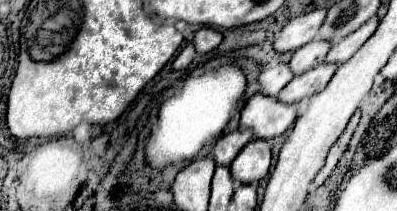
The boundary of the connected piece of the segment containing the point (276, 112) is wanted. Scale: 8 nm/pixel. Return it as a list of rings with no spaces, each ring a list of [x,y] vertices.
[[[256,93],[242,109],[240,125],[254,131],[260,139],[274,139],[282,135],[298,117],[298,103],[286,105],[276,97]]]

